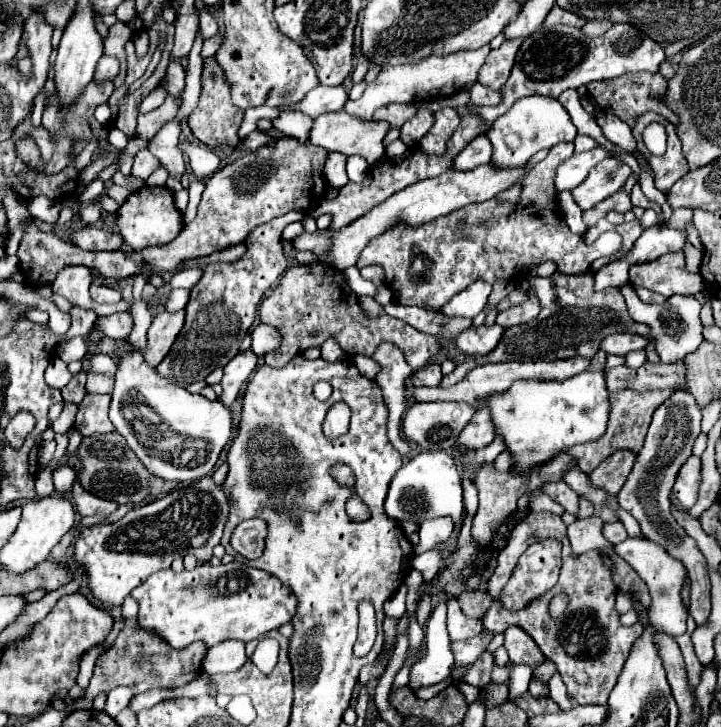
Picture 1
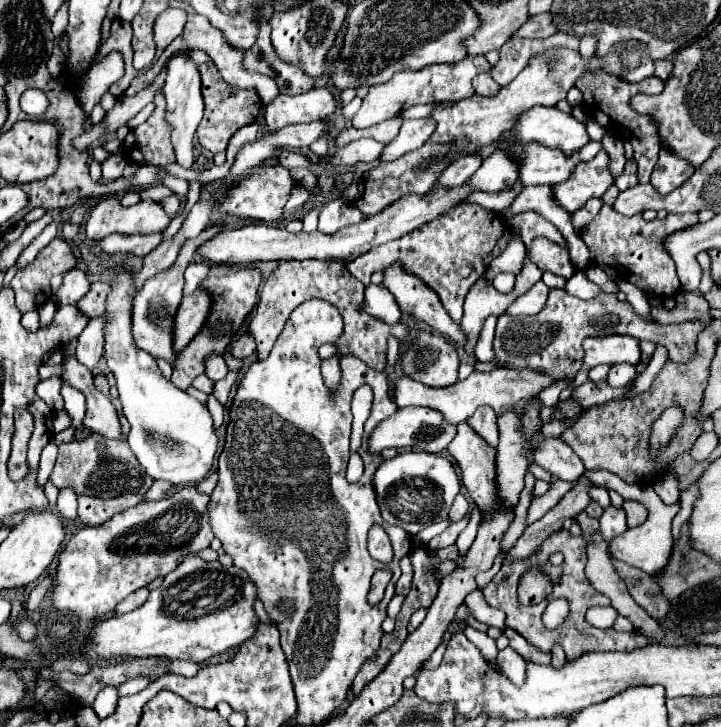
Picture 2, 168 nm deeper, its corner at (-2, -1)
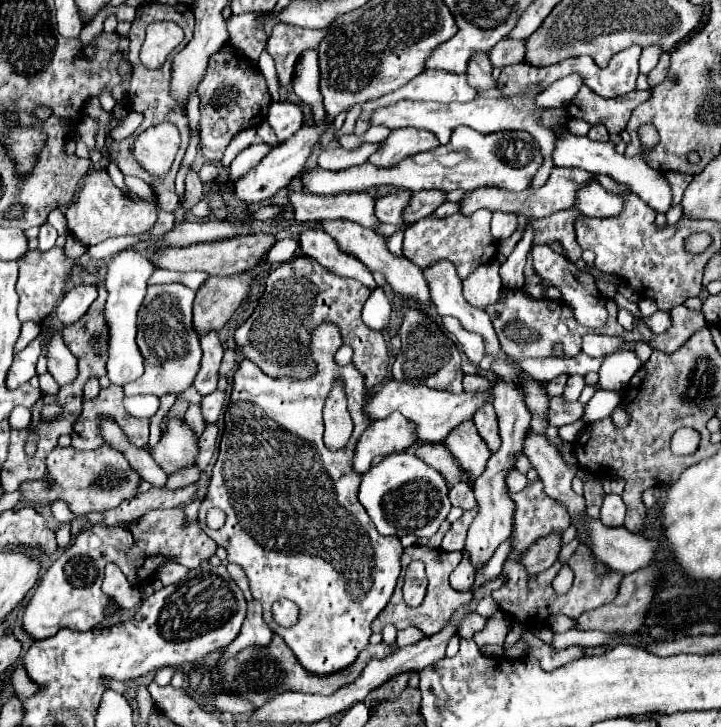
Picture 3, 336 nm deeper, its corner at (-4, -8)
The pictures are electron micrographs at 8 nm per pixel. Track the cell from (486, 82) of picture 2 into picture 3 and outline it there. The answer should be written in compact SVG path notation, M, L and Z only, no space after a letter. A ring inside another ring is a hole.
M475 53L469 59L469 65L467 65L465 73L467 73L467 83L473 89L491 89L491 87L495 87L495 81L491 79L491 63L489 63L487 53Z

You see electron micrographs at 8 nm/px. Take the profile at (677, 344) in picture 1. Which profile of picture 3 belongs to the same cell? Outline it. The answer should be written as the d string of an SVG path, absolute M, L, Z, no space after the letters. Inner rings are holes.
M619 309L617 321L626 330L632 330L637 325L637 319L626 309Z

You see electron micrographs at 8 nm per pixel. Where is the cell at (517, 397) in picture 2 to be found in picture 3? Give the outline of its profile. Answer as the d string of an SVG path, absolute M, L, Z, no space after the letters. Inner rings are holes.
M387 381L381 385L381 389L367 401L367 405L363 407L363 411L371 417L371 419L385 419L389 417L393 411L403 413L403 417L413 423L415 427L415 437L417 443L441 443L447 433L451 429L455 429L459 423L467 421L473 417L475 409L479 409L479 403L483 403L483 395L481 393L449 393L449 391L435 391L423 385L409 385L403 381Z

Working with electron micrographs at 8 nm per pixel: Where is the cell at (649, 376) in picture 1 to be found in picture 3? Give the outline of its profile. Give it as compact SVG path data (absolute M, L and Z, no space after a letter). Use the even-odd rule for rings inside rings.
M549 397L549 409L547 409L547 423L553 427L563 427L569 423L579 421L583 415L583 405L579 401L567 403L561 397Z

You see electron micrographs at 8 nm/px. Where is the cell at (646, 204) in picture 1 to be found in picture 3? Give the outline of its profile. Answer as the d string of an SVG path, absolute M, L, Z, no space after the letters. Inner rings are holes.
M581 85L579 93L571 99L567 115L573 119L585 119L591 125L605 125L609 133L619 133L625 129L633 109L647 101L649 91L631 91L627 95L603 99L589 87Z

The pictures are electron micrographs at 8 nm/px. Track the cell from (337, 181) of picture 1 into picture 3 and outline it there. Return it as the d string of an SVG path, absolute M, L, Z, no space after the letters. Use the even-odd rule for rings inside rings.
M315 49L303 51L303 55L299 57L295 79L293 79L293 89L297 97L311 107L313 119L321 121L325 117L325 109L323 109L323 97L319 93L319 63L317 63Z

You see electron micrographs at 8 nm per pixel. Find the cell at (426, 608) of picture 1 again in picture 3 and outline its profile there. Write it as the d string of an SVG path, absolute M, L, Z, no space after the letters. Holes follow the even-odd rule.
M407 627L403 631L397 631L397 647L405 647L405 645L413 645L415 641L423 639L423 631L415 629L415 627Z

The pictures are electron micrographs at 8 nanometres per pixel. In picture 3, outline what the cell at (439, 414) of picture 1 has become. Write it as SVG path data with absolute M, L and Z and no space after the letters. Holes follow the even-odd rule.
M393 413L383 421L373 421L355 445L351 467L357 473L365 473L371 467L373 457L391 455L405 451L411 443L411 425L401 413Z

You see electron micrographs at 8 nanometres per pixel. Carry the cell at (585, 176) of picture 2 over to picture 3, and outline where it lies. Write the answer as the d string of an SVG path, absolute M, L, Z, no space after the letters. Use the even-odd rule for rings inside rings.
M555 167L549 175L549 179L545 181L543 187L535 189L535 187L527 187L519 193L513 191L503 191L503 189L473 189L465 195L465 199L461 201L459 213L463 213L465 217L473 215L477 209L489 209L489 211L503 211L503 213L521 213L527 219L539 219L539 217L547 217L551 213L563 211L563 209L571 209L575 203L575 189L579 185L585 185L593 175L583 171L583 169L565 169L565 167Z

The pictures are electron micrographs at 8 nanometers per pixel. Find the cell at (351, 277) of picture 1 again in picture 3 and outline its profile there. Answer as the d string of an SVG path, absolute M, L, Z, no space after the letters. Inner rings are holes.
M377 287L363 307L363 321L371 329L383 331L389 325L389 317L391 317L391 303L389 303L387 295L383 293L383 289Z

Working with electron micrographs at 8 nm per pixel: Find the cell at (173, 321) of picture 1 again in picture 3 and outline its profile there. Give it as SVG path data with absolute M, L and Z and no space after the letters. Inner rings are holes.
M249 271L227 277L209 277L197 289L193 307L195 329L199 329L199 335L207 333L207 329L221 331L235 311L249 299L253 283L255 277L249 275Z

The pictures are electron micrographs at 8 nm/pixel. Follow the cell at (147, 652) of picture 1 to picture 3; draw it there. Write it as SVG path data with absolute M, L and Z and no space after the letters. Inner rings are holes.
M21 663L15 665L13 673L11 673L11 685L13 689L19 693L19 697L27 697L31 695L35 689L39 689L37 685L31 685L31 681L27 681L27 671L23 669Z

